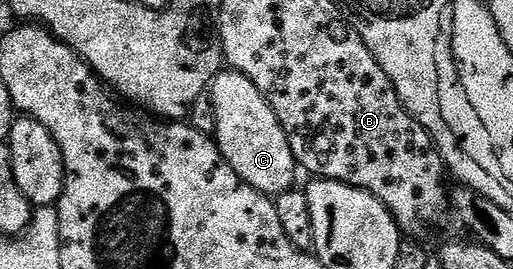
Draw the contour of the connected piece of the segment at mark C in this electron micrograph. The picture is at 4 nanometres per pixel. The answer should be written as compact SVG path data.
M223 70L213 79L211 95L217 119L217 149L231 170L235 170L247 186L267 197L276 198L290 191L296 185L293 183L297 180L299 165L291 154L283 126L279 126L279 118L275 118L275 110L271 110L267 98L255 90L255 82L238 72Z

